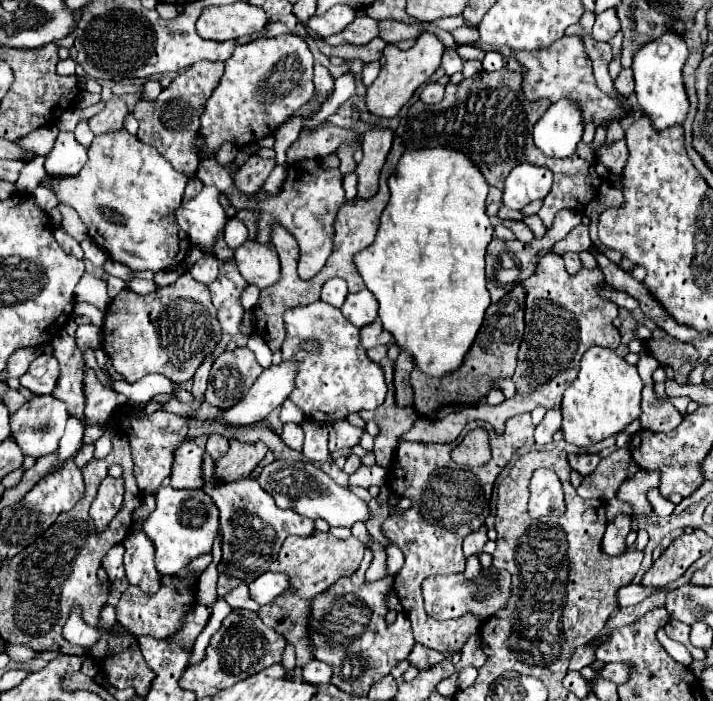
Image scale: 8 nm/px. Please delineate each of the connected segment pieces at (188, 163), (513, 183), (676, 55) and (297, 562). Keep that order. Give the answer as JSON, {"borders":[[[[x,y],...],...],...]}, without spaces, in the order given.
{"borders":[[[[198,62],[188,70],[182,70],[172,80],[172,84],[166,90],[162,90],[156,102],[138,102],[132,112],[134,118],[140,122],[138,140],[154,146],[172,164],[174,170],[186,174],[188,178],[196,178],[200,164],[200,158],[192,146],[192,138],[198,134],[200,114],[212,90],[216,88],[222,72],[224,72],[222,62]]],[[[522,162],[506,178],[504,204],[510,210],[522,210],[528,202],[546,198],[550,186],[552,186],[552,172],[548,168]]],[[[664,34],[664,38],[658,38],[656,42],[650,42],[642,50],[638,50],[632,70],[636,80],[636,98],[642,112],[650,118],[650,124],[654,130],[664,130],[670,126],[682,126],[688,110],[690,100],[686,92],[684,82],[684,64],[690,56],[690,50],[680,34]]],[[[318,530],[314,532],[316,534],[312,536],[290,536],[282,544],[278,560],[270,566],[272,572],[288,572],[288,576],[292,576],[292,586],[298,590],[298,596],[304,598],[314,598],[338,578],[354,574],[364,556],[364,544],[354,536],[340,540],[334,538],[330,532],[318,532]]]]}

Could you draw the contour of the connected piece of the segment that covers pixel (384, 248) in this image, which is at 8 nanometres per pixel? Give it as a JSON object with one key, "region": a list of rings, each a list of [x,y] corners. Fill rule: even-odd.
{"region":[[[440,148],[406,152],[388,186],[392,196],[382,212],[376,240],[354,256],[354,264],[366,288],[376,296],[382,326],[392,334],[394,344],[410,352],[420,372],[442,378],[462,366],[490,306],[484,274],[484,254],[494,232],[486,214],[488,182],[464,154]]]}

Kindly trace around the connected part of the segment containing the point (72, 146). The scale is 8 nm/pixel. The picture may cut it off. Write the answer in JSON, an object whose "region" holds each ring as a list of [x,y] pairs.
{"region":[[[60,132],[52,152],[46,156],[48,176],[72,176],[88,160],[88,148],[74,138],[74,132]]]}

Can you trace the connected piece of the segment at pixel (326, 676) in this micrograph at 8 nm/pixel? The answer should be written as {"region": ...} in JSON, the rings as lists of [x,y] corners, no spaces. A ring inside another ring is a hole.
{"region":[[[312,660],[304,666],[302,672],[304,678],[308,678],[308,682],[316,682],[316,684],[328,684],[332,678],[332,668],[326,662],[320,660]]]}

